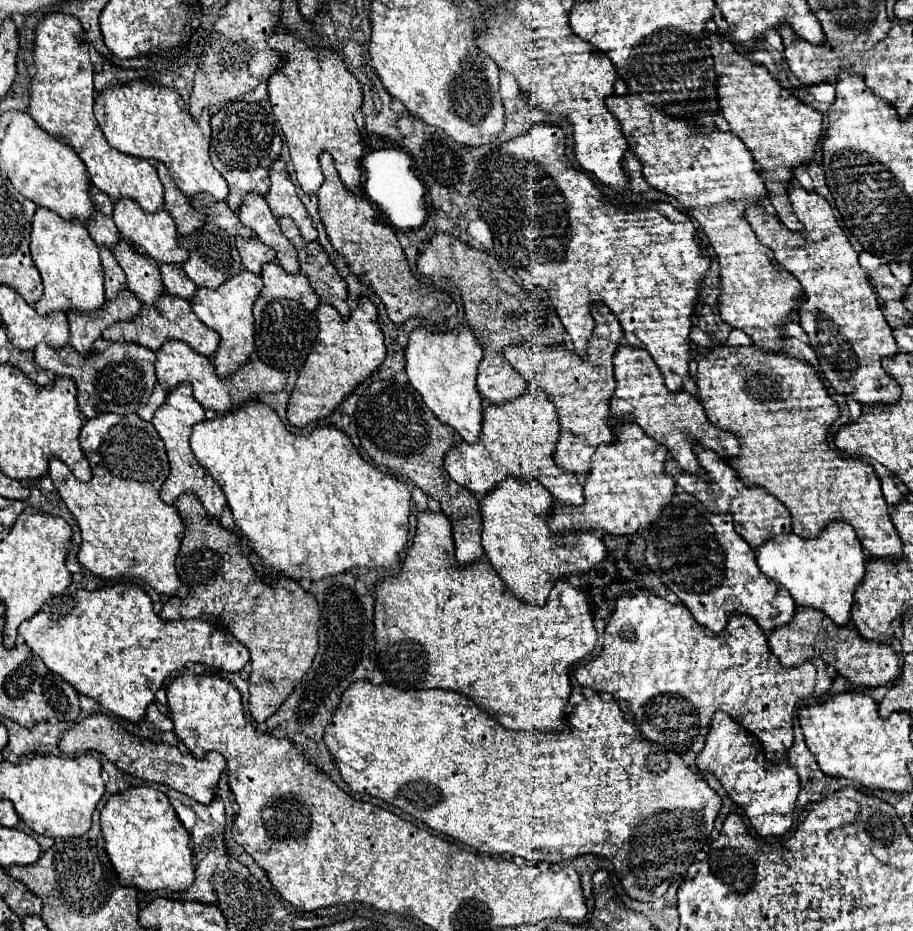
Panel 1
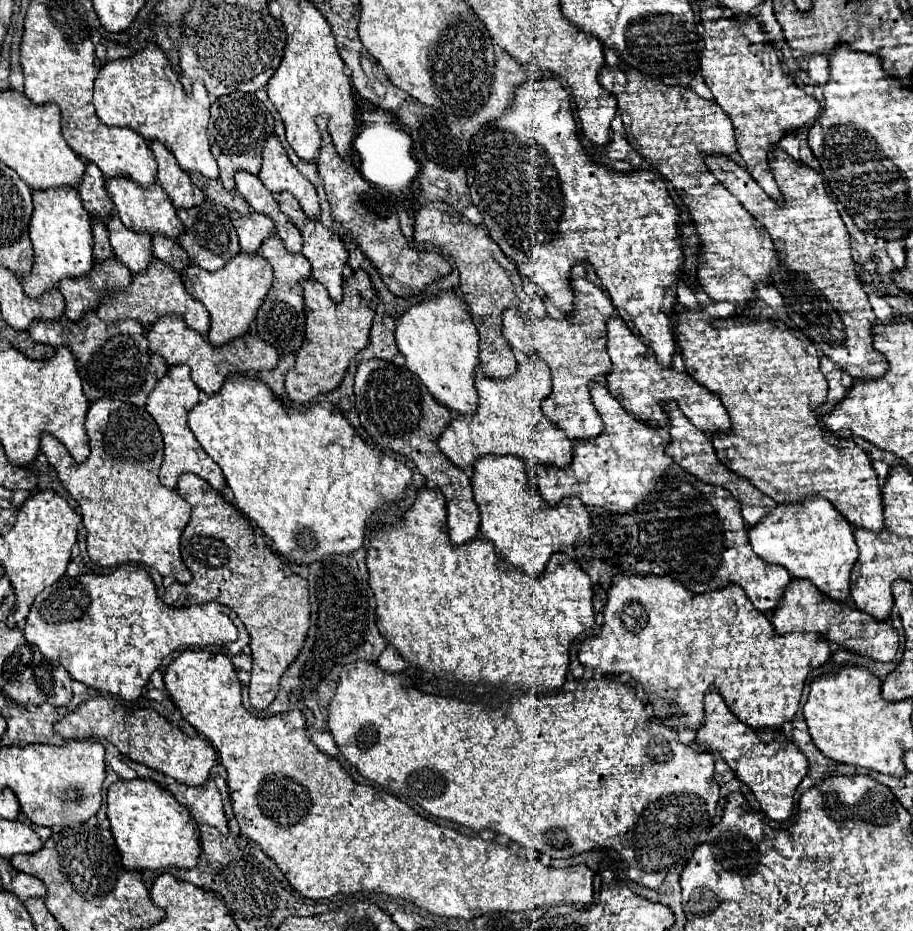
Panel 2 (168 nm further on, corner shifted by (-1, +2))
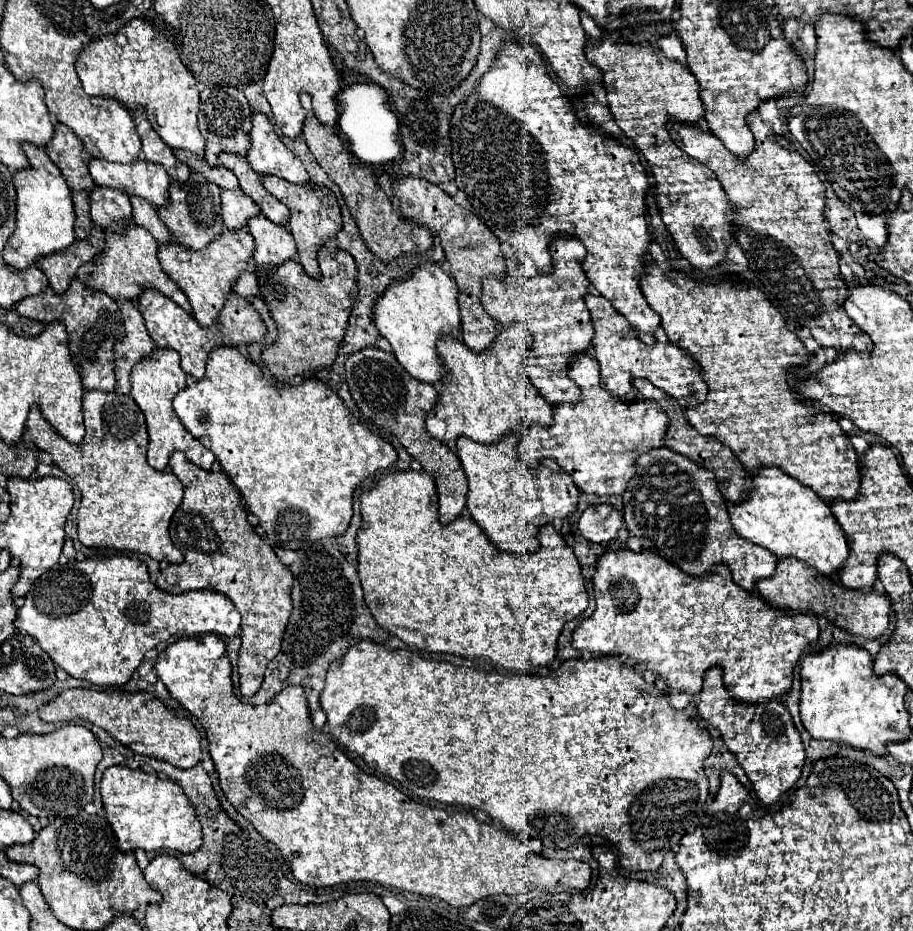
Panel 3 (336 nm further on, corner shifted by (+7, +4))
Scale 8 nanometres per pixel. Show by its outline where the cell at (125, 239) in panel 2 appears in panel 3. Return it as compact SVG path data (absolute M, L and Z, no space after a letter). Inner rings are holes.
M100 186L94 188L90 194L90 206L92 222L102 230L122 232L124 222L132 220L130 198L126 194L120 194L120 190L104 190Z

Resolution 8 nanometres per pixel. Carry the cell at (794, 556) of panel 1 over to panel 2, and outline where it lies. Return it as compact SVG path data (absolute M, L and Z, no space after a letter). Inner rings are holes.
M814 494L802 502L778 504L772 516L764 516L756 528L748 528L748 540L762 560L780 564L794 578L816 584L832 600L846 602L850 594L850 572L858 560L858 546L852 532L852 524L824 496Z

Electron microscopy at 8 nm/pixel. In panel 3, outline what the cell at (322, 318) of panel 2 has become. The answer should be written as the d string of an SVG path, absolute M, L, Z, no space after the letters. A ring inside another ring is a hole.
M320 248L318 262L322 278L314 280L304 274L304 268L298 262L284 262L268 274L258 274L260 298L270 308L272 318L278 324L278 342L264 348L262 360L270 374L290 384L296 376L314 372L320 368L330 368L336 360L338 346L344 340L352 304L356 304L356 262L348 252Z

